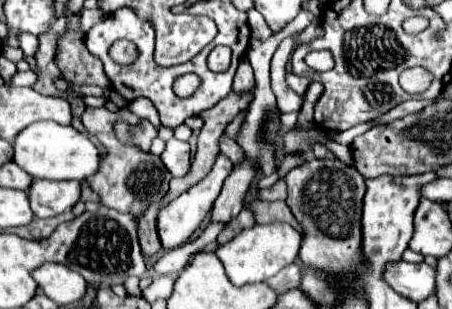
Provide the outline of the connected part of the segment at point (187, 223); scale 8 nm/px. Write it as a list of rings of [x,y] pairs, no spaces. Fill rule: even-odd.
[[[218,155],[210,175],[206,175],[206,179],[202,179],[200,183],[196,183],[194,187],[190,187],[188,191],[184,191],[180,197],[176,197],[174,201],[170,201],[160,213],[158,213],[158,237],[160,243],[166,251],[180,247],[182,243],[186,243],[190,239],[190,235],[198,229],[198,225],[202,223],[202,219],[206,217],[206,213],[210,213],[214,199],[220,195],[222,191],[222,183],[228,177],[228,173],[234,169],[234,165],[230,163],[230,159],[226,159],[224,155]]]

